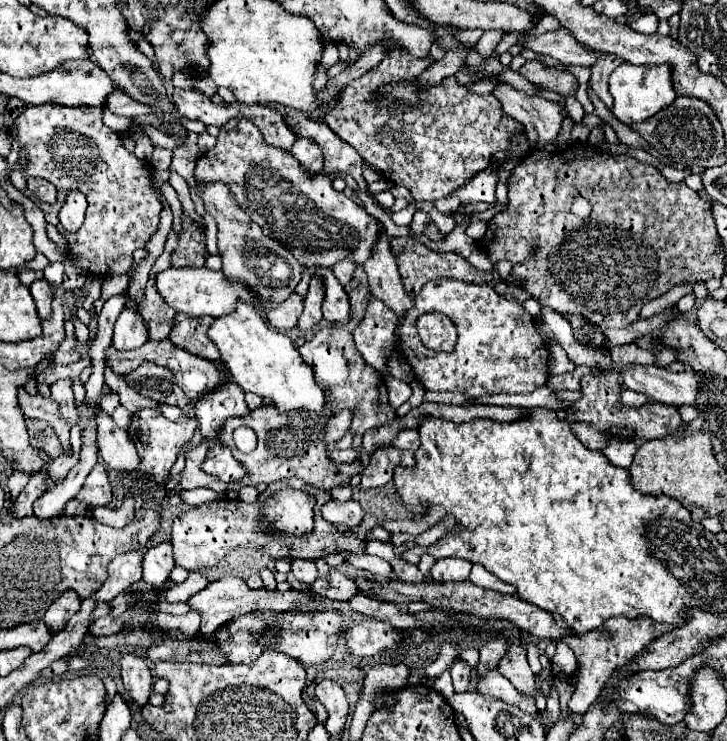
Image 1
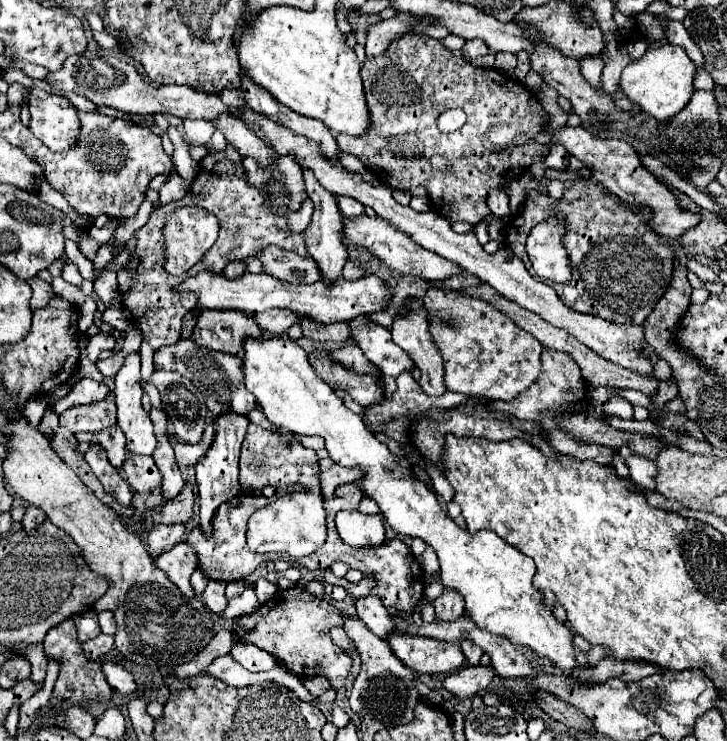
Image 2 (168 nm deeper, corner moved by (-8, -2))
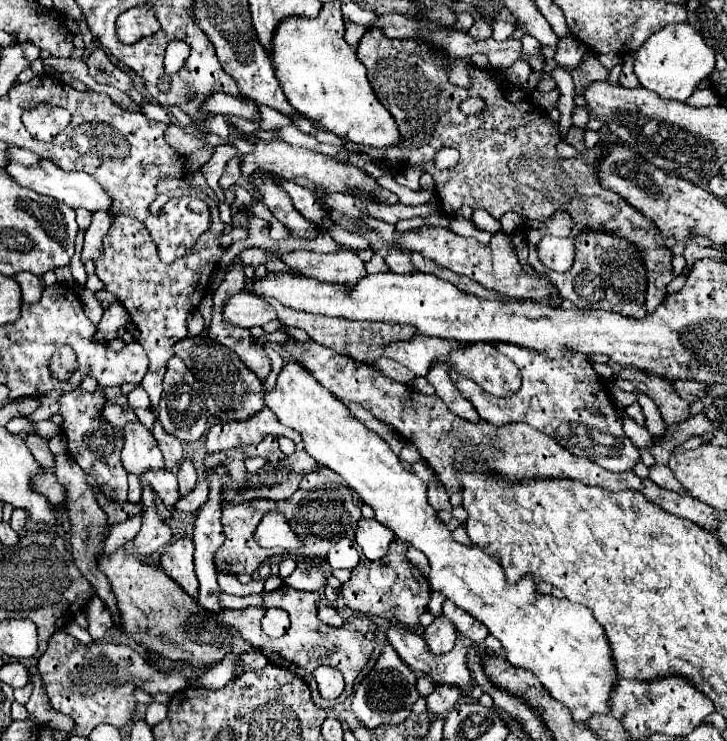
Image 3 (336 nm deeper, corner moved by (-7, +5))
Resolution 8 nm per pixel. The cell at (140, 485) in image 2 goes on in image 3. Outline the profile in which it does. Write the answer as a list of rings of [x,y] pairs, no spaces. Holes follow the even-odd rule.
[[[159,468],[159,470],[149,470],[145,472],[145,480],[151,484],[151,488],[161,496],[163,504],[173,510],[173,504],[179,500],[179,492],[177,492],[177,476],[173,472],[169,472],[167,468]]]

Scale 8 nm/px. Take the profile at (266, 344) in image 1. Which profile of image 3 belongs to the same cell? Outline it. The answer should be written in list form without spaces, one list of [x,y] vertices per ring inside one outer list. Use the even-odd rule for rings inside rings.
[[[289,360],[273,390],[263,392],[263,400],[273,410],[281,424],[297,430],[303,436],[305,450],[319,462],[337,472],[365,504],[375,510],[375,518],[391,528],[395,536],[421,550],[431,564],[431,590],[441,592],[459,608],[483,622],[489,632],[503,642],[507,660],[533,672],[539,682],[573,710],[574,720],[585,722],[593,712],[607,714],[607,698],[617,680],[617,670],[611,660],[611,650],[603,628],[593,618],[591,610],[559,600],[555,596],[537,594],[533,576],[523,576],[517,584],[505,580],[505,572],[497,558],[475,544],[461,544],[427,502],[425,482],[401,466],[399,456],[381,436],[365,428],[349,408],[323,388],[307,368]]]

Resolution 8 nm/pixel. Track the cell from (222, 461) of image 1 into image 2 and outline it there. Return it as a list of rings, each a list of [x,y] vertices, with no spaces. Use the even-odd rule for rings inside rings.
[[[222,415],[216,419],[216,437],[208,453],[196,463],[196,481],[200,489],[200,531],[210,537],[212,535],[212,519],[216,509],[224,503],[230,501],[240,493],[240,483],[238,483],[238,457],[240,457],[240,445],[246,435],[248,419],[242,419],[242,415]]]

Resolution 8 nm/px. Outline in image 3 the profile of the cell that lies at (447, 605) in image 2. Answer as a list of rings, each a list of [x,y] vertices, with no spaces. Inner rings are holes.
[[[445,614],[435,616],[433,624],[425,628],[425,642],[433,654],[449,652],[455,644],[455,626]]]

